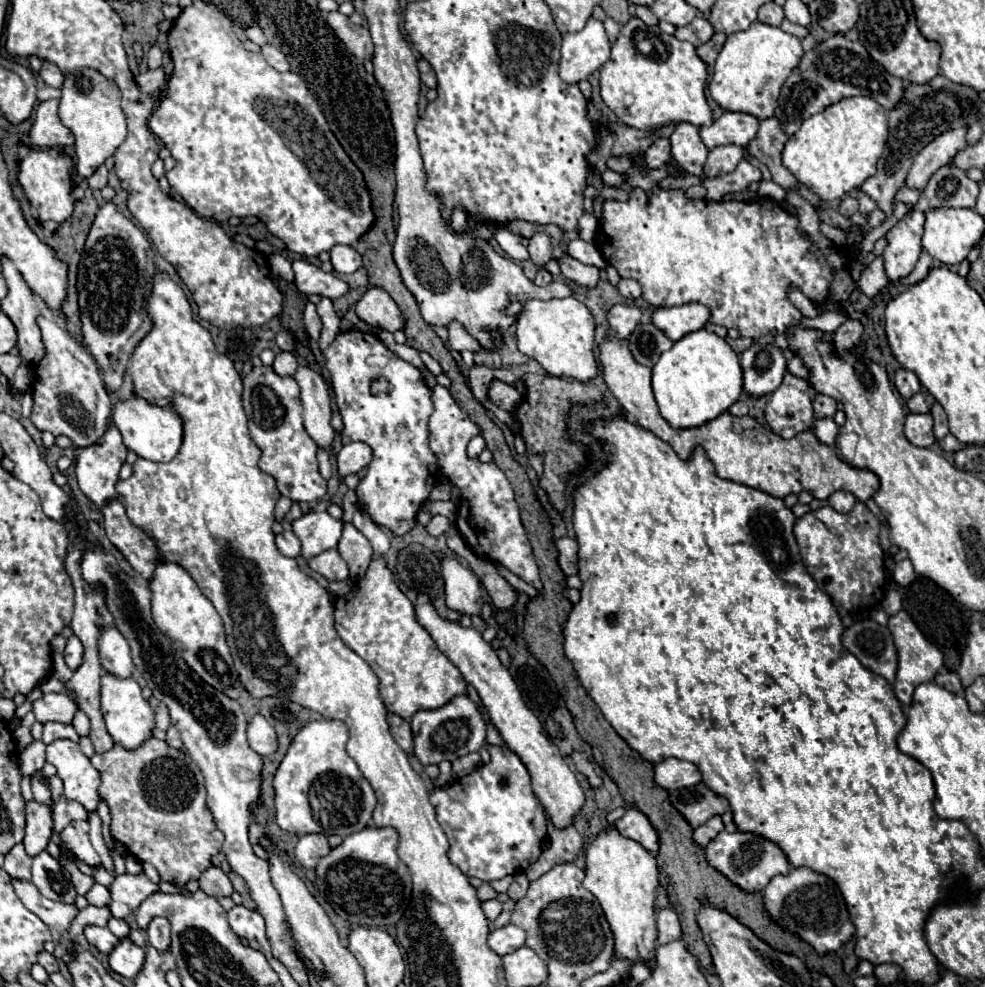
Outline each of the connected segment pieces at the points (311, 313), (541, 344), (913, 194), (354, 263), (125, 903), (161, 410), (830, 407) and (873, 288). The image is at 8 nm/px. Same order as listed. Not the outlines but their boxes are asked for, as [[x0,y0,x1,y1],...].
[[304,303,322,341],[506,297,598,381],[894,187,923,203],[330,245,362,273],[110,873,160,919],[112,393,184,461],[812,393,838,417],[860,255,888,297]]

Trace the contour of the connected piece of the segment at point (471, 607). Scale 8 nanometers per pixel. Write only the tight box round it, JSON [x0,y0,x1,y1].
[442,557,482,615]

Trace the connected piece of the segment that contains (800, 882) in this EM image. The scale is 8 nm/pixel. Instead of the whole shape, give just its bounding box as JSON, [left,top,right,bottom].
[764,867,856,955]

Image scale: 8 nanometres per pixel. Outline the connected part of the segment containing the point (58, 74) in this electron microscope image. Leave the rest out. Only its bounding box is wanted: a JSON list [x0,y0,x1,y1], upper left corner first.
[40,61,64,87]

